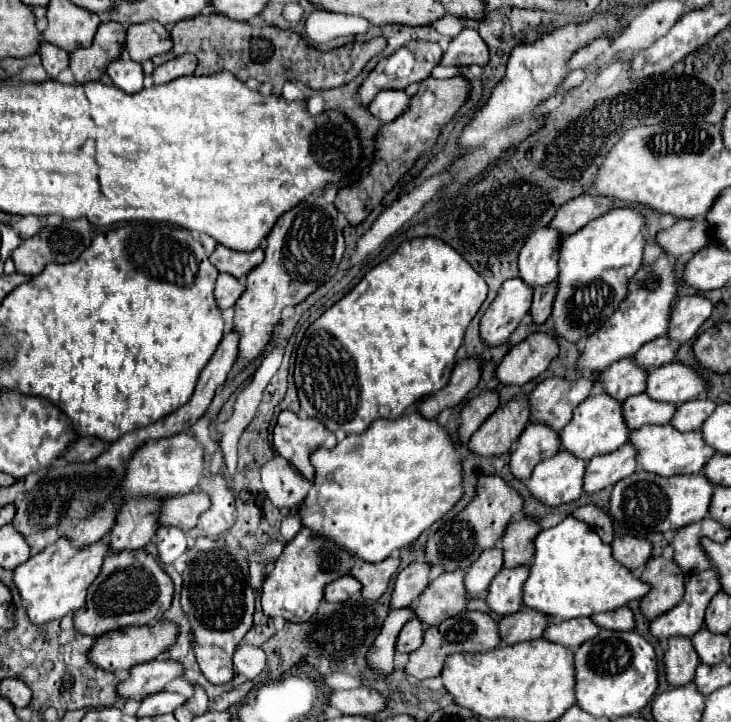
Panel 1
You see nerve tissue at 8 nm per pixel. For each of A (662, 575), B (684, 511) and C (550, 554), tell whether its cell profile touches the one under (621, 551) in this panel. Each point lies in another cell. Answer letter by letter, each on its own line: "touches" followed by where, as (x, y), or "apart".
A: touches (644, 565)
B: touches (631, 535)
C: touches (618, 561)

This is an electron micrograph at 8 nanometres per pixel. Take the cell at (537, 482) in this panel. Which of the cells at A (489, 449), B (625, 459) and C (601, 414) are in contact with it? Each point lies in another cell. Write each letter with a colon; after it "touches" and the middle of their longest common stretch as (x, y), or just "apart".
A: apart
B: touches (582, 478)
C: touches (574, 456)

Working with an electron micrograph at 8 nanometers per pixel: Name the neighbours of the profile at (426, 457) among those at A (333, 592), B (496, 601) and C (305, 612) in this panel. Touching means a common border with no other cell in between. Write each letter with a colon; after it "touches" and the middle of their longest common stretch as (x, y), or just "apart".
A: apart
B: apart
C: touches (329, 540)

